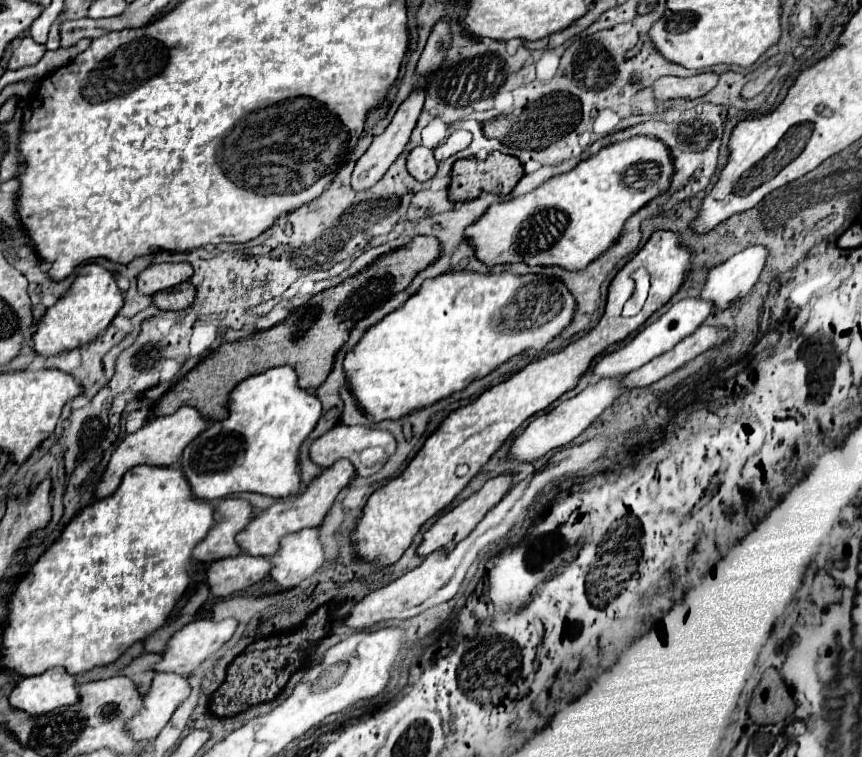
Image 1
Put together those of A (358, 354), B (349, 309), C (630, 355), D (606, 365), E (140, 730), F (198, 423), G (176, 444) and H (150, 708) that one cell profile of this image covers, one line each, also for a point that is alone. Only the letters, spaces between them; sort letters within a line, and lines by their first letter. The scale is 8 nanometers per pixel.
A
B
C D
E H
F G

